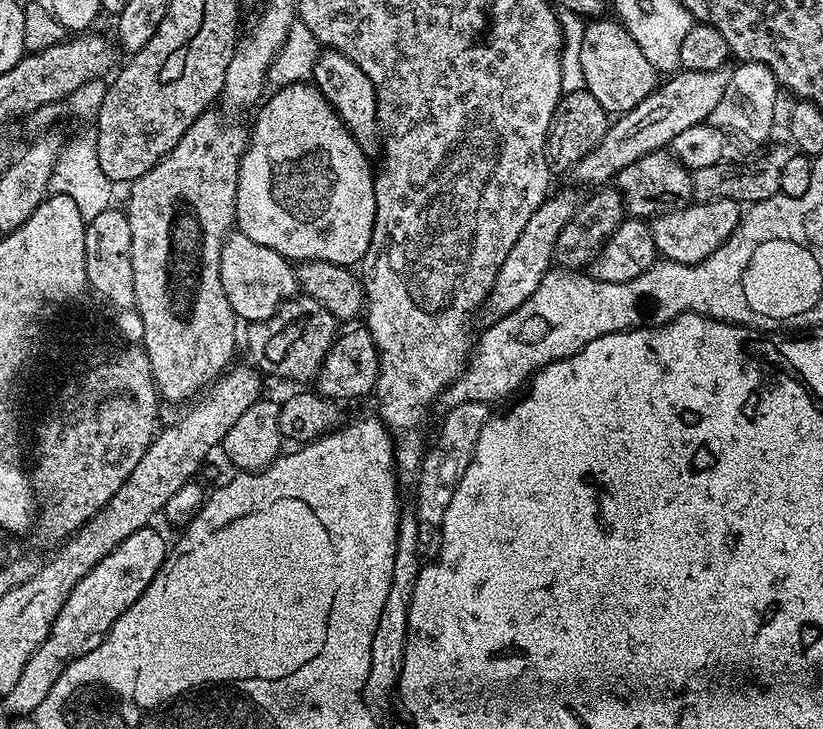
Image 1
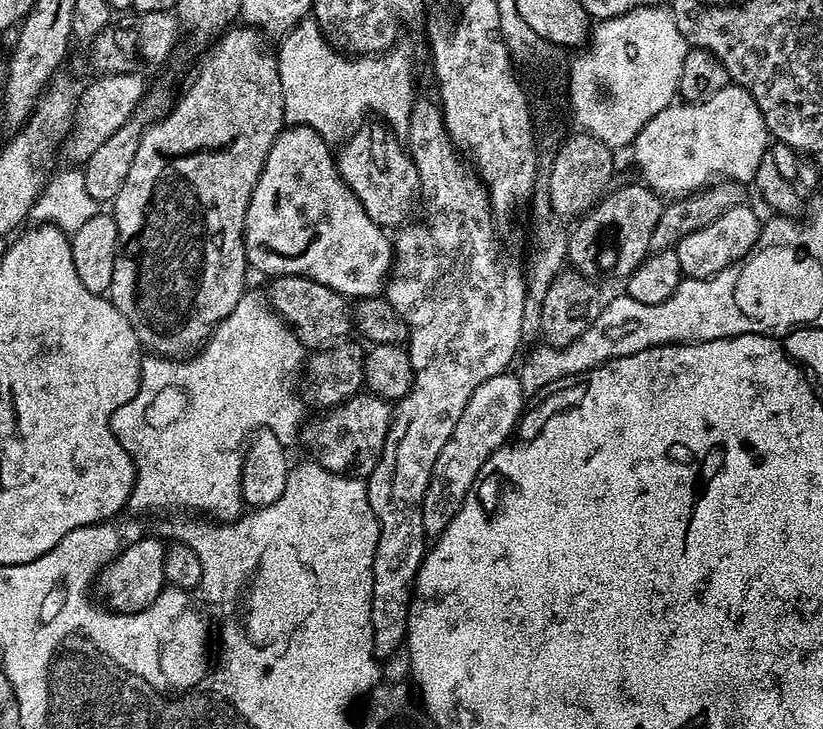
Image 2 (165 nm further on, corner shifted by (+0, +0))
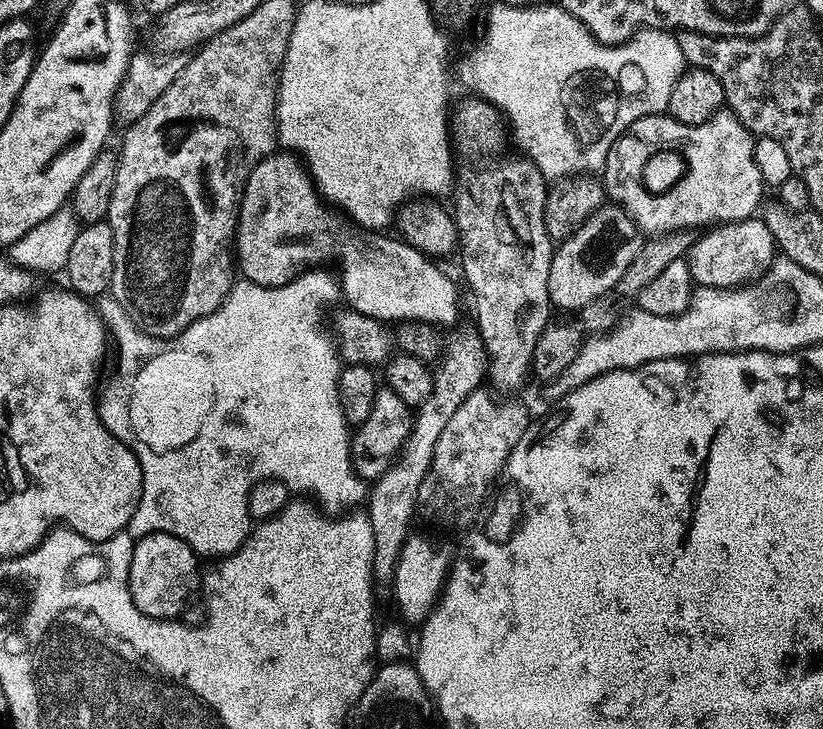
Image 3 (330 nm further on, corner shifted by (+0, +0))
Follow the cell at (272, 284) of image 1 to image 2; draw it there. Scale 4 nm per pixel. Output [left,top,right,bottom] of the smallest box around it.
[266,276,354,350]

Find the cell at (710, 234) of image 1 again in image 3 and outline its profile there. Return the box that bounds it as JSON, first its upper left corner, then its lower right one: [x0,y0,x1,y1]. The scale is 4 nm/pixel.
[686,218,777,288]

